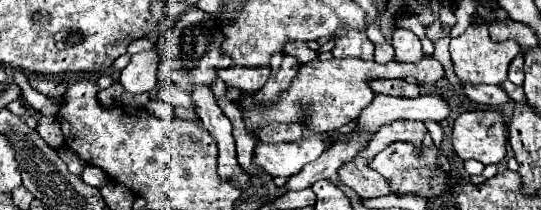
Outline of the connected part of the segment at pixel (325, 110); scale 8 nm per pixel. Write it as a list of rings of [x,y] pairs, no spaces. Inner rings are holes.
[[[424,56],[416,64],[404,64],[404,62],[378,64],[378,62],[362,62],[362,60],[354,60],[354,58],[346,58],[346,60],[332,58],[332,60],[312,60],[310,64],[302,64],[298,74],[300,76],[296,76],[292,80],[290,88],[286,92],[282,92],[282,96],[278,96],[278,100],[272,102],[270,108],[260,108],[258,102],[254,100],[254,94],[244,94],[238,100],[238,106],[242,108],[242,116],[246,122],[246,130],[250,134],[258,132],[262,126],[266,126],[270,122],[302,124],[302,120],[306,120],[306,126],[314,132],[334,132],[340,126],[356,120],[358,112],[362,112],[362,108],[366,104],[370,104],[370,100],[374,98],[374,92],[368,86],[370,80],[374,80],[374,78],[404,80],[404,78],[412,76],[420,84],[434,84],[444,76],[444,70],[442,70],[440,62],[432,56]],[[298,104],[306,104],[310,108],[310,112],[306,112],[306,116],[302,116],[302,110],[298,108]]]

